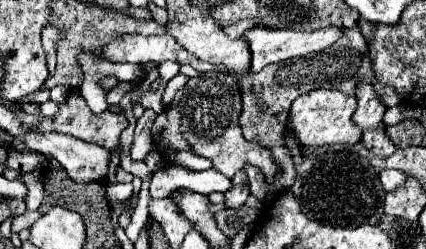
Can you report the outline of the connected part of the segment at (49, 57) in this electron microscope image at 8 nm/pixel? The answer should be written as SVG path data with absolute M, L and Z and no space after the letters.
M46 26L42 30L42 44L46 53L47 67L49 75L53 75L56 67L55 43L61 37L59 29L53 26Z

